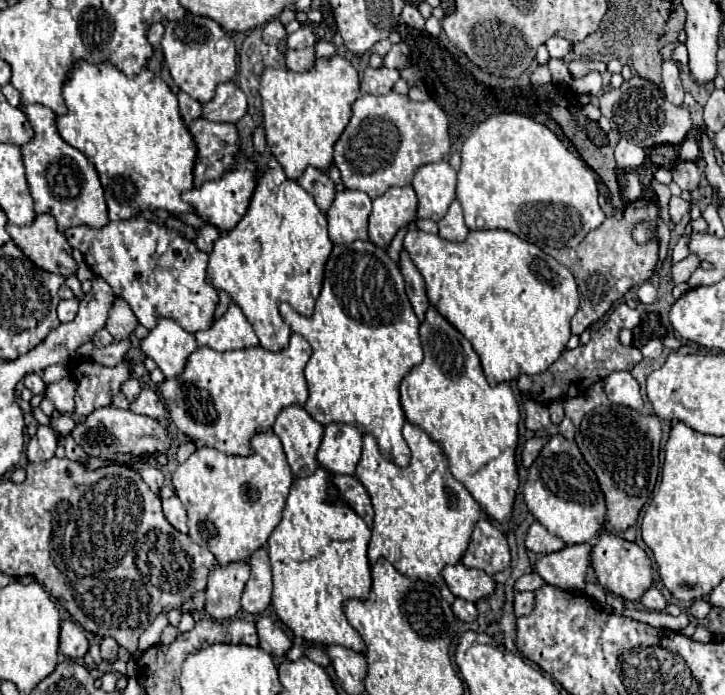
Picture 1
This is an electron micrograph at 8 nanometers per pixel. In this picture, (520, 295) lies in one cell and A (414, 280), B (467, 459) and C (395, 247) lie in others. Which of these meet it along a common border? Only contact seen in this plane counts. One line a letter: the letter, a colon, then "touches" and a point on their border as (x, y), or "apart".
A: touches (419, 274)
B: touches (471, 346)
C: touches (403, 237)

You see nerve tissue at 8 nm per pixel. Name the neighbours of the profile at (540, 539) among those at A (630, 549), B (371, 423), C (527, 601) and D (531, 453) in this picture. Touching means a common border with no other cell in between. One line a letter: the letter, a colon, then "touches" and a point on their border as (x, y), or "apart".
A: apart
B: apart
C: apart
D: apart

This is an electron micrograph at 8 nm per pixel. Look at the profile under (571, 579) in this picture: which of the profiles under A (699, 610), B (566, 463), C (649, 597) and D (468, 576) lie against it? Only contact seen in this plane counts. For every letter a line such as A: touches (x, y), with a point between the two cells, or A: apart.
A: apart
B: touches (581, 543)
C: apart
D: apart

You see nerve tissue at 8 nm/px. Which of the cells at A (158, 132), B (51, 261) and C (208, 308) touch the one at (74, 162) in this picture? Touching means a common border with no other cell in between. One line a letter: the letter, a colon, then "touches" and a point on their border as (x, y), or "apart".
A: touches (89, 162)
B: touches (54, 219)
C: touches (86, 225)

